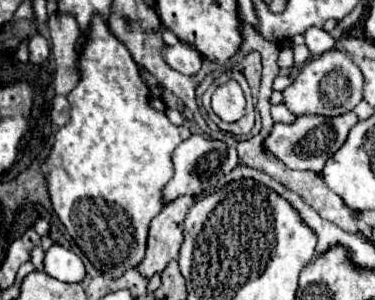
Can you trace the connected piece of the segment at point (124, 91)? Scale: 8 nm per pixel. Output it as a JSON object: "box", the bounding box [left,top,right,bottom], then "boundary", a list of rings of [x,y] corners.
{"box":[42,21,190,279],"boundary":[[[94,21],[94,29],[90,29],[90,37],[86,37],[78,63],[80,83],[68,95],[72,119],[56,133],[54,149],[42,165],[42,171],[48,181],[52,207],[70,237],[100,273],[116,279],[144,259],[150,221],[164,209],[162,189],[174,175],[172,153],[190,137],[190,131],[172,125],[166,113],[148,105],[150,91],[140,77],[136,61],[102,21]]]}

